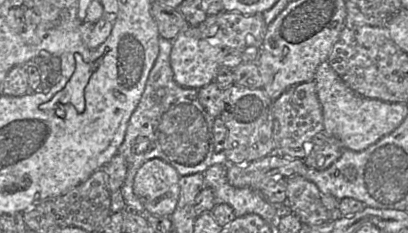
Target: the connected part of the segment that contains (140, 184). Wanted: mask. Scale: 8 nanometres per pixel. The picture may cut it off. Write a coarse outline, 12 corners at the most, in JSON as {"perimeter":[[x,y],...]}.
{"perimeter":[[153,158],[138,169],[133,191],[148,213],[170,217],[180,177]]}

